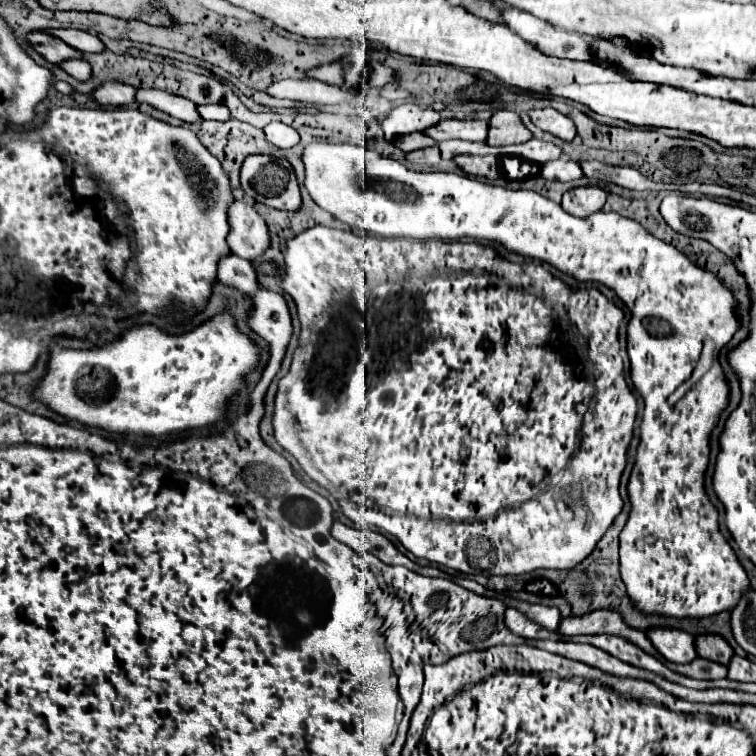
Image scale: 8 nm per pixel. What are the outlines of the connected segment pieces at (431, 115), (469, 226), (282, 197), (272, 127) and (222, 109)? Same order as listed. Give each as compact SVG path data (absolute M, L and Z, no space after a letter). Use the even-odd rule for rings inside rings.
M406 103L400 107L394 107L384 121L380 123L386 139L394 139L398 135L406 135L412 131L424 131L426 127L432 127L440 121L440 113L436 113L430 107L422 107L418 103Z
M310 143L304 147L302 161L306 169L304 187L312 199L336 219L369 235L406 239L470 237L476 241L498 241L506 245L508 251L546 261L556 269L570 273L578 281L594 279L616 291L616 295L632 311L632 319L628 323L630 377L646 403L640 425L644 437L627 485L632 511L620 533L620 577L626 585L626 593L634 609L646 615L702 619L736 607L744 591L748 591L750 579L734 549L720 533L718 509L704 489L704 475L710 461L710 433L716 429L720 413L730 403L730 385L724 369L720 365L712 365L712 369L696 381L676 405L668 403L668 397L692 377L704 343L712 339L724 347L740 329L738 301L716 273L702 269L676 247L652 237L640 223L622 217L620 213L600 211L590 217L574 217L558 203L531 190L490 185L482 178L458 173L410 171L390 157L382 157L368 147L350 143Z
M248 155L240 171L246 195L282 211L296 211L302 205L298 181L286 159L272 155Z
M276 121L276 123L268 123L262 131L264 131L266 139L268 139L272 145L280 147L280 149L294 147L294 145L300 141L300 135L298 135L292 127L288 127L288 125L280 123L280 121Z
M198 105L198 113L202 119L212 119L212 121L228 121L230 111L226 105Z

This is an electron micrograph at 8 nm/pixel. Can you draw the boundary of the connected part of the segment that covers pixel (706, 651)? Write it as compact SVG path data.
M700 635L696 639L696 651L698 651L698 657L726 667L734 655L732 647L720 635Z

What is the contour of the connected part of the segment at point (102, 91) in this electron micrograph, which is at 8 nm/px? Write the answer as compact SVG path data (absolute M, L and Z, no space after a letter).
M104 83L98 85L92 91L92 99L100 105L110 105L110 107L124 107L124 105L132 105L134 103L134 95L136 89L132 85L126 83Z

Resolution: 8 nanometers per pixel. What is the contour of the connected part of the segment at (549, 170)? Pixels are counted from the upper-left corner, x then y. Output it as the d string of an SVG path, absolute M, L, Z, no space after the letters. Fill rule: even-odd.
M552 159L552 161L546 161L542 167L540 167L540 175L544 179L552 179L552 181L576 181L582 177L582 169L576 161L570 161L570 159Z

